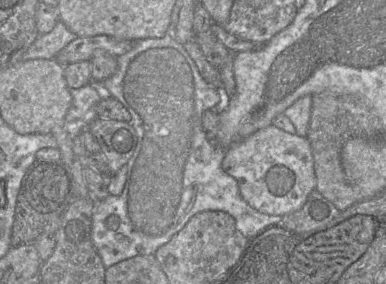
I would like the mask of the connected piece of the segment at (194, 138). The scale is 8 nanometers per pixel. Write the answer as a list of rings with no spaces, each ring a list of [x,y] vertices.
[[[173,31],[162,38],[134,41],[132,48],[116,59],[117,69],[109,78],[100,83],[90,82],[80,88],[70,89],[72,104],[65,116],[66,123],[85,122],[97,103],[104,96],[111,96],[129,111],[129,124],[136,132],[137,144],[126,163],[127,176],[122,193],[109,194],[105,199],[95,201],[91,238],[104,267],[111,267],[135,256],[154,255],[192,216],[203,211],[229,214],[234,218],[237,229],[248,239],[253,239],[269,226],[279,224],[282,216],[268,215],[252,208],[240,195],[236,179],[222,169],[221,163],[227,148],[209,141],[202,127],[203,113],[214,109],[220,96],[217,89],[202,78],[184,45],[174,39]]]

